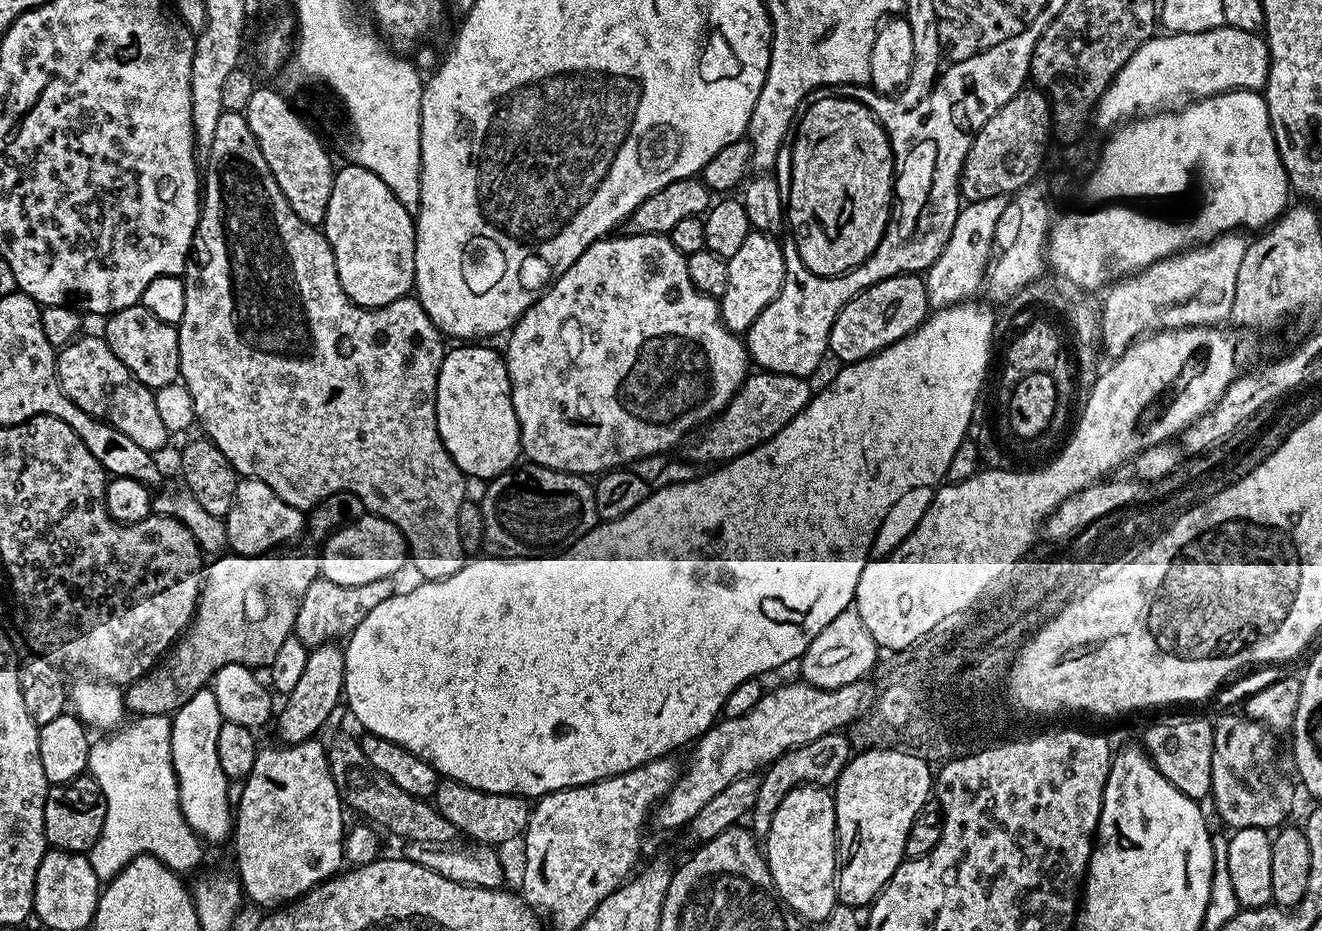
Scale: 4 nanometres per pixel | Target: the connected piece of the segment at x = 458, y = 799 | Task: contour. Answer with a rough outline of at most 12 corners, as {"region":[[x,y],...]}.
{"region":[[441,779],[434,806],[480,846],[523,837],[530,804]]}

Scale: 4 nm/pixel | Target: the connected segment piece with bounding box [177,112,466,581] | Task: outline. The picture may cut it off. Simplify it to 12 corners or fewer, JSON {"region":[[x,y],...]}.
{"region":[[218,118],[180,377],[237,475],[466,563],[445,337]]}

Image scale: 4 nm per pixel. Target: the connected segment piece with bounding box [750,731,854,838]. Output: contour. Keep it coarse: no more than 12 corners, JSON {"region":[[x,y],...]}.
{"region":[[843,731],[783,752],[763,769],[751,831],[767,837],[782,798],[835,785],[853,745]]}

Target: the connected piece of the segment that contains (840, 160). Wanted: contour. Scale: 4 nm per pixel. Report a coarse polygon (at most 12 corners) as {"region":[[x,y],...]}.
{"region":[[824,94],[796,127],[786,222],[840,276],[891,220],[892,146]]}

